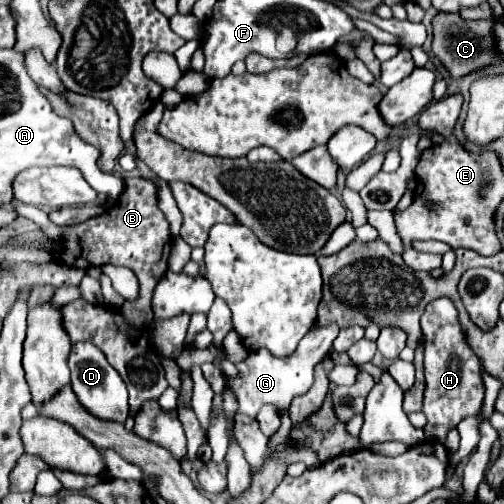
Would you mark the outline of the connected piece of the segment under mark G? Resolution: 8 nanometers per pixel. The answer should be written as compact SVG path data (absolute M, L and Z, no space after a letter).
M315 324L303 336L297 350L287 358L275 358L269 350L251 352L245 362L237 364L241 376L231 378L233 392L237 394L237 400L239 400L239 412L243 412L247 416L257 416L257 412L263 404L273 404L277 408L283 408L283 406L289 406L295 396L305 394L313 384L315 366L319 362L323 362L325 356L329 356L337 334L339 334L339 326L335 326L335 324L331 324L331 326L317 326Z

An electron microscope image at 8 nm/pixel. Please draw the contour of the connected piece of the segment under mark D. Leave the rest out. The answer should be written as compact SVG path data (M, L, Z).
M77 342L71 348L69 356L69 370L71 370L71 388L79 398L79 404L101 420L109 422L125 422L127 420L127 388L125 382L119 378L117 370L107 362L105 354L93 342Z

